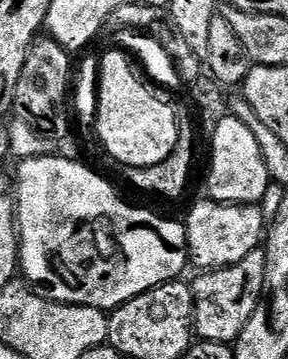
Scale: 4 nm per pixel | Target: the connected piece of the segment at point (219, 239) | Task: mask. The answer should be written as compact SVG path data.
M204 200L183 221L192 264L204 271L231 267L239 263L239 259L247 259L247 255L262 244L267 232L267 217L260 213L257 205L226 205L223 201Z

